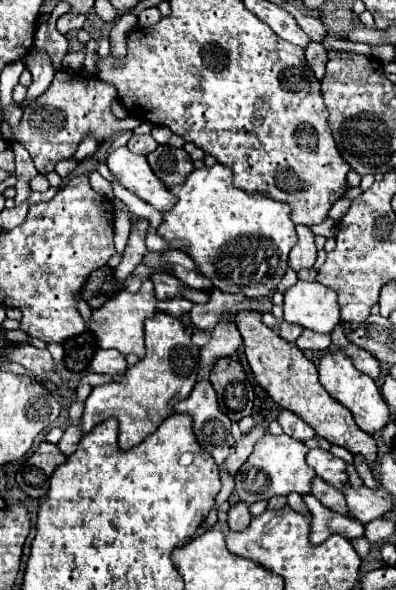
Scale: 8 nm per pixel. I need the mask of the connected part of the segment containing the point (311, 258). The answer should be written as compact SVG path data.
M296 226L298 232L298 244L292 248L288 266L292 270L302 270L302 268L312 268L316 262L316 246L314 246L314 234L308 226Z

